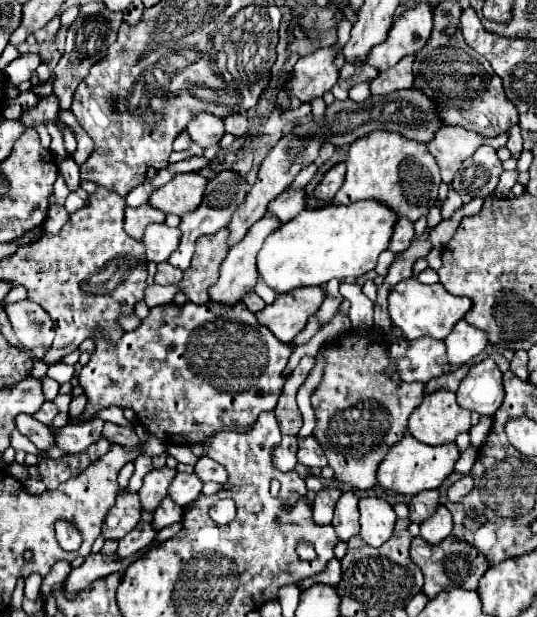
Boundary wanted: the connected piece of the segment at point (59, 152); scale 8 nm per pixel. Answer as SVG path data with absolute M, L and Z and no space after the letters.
M48 121L45 123L48 133L51 136L51 145L50 150L52 154L55 156L55 162L59 165L64 157L67 155L67 152L64 148L64 141L62 132L57 129L54 121Z

